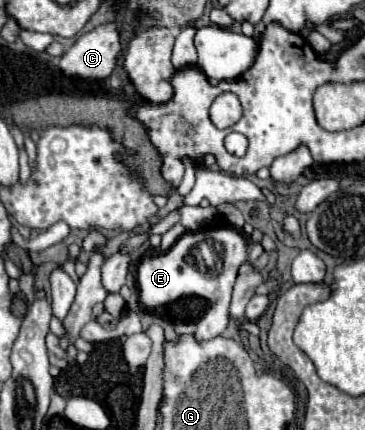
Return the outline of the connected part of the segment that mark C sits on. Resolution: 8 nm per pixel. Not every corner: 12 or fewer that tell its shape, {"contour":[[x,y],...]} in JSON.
{"contour":[[118,26],[78,38],[58,70],[104,80],[120,54]]}

